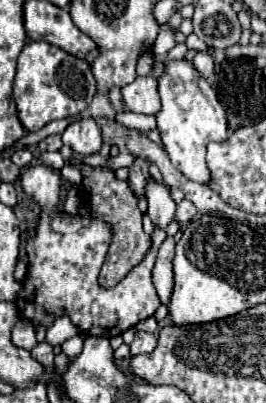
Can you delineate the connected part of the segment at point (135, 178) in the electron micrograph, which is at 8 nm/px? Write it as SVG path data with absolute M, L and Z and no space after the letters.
M136 157L134 163L128 169L130 169L128 183L130 183L132 191L136 195L144 195L144 181L148 181L148 177L150 177L150 173L148 173L148 161L144 157Z

